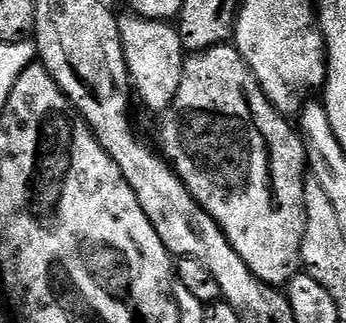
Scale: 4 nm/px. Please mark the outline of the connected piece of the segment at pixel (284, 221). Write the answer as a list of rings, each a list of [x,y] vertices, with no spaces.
[[[233,44],[213,46],[187,57],[176,100],[172,100],[161,118],[161,149],[182,183],[190,189],[190,195],[216,220],[240,260],[248,264],[260,281],[275,288],[285,287],[302,266],[306,227],[304,184],[308,177],[306,143],[291,119],[264,96],[256,76]]]

